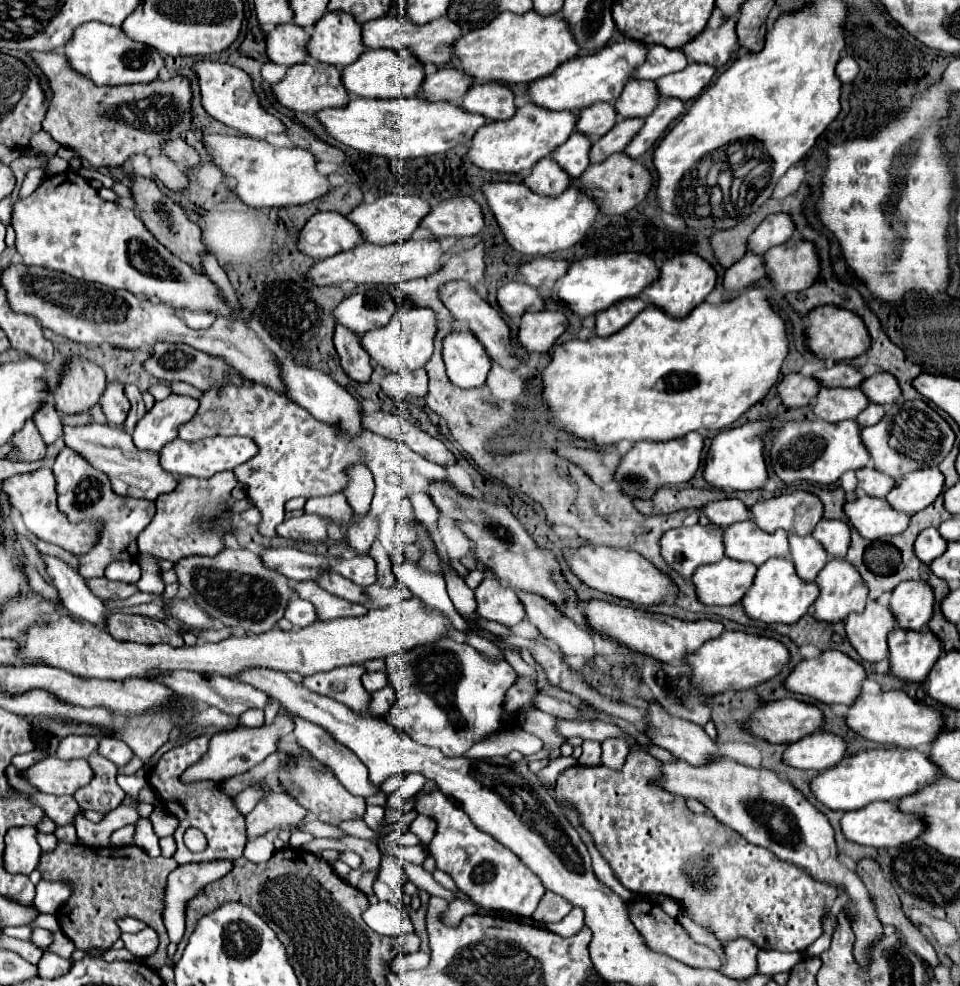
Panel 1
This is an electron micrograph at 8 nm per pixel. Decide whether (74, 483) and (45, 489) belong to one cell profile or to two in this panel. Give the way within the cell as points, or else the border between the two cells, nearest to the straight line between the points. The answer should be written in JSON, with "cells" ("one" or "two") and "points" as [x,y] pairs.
{"cells":"two","points":[[50,465],[56,479],[56,496],[58,496],[59,509],[67,515],[68,520],[74,522],[92,519],[104,520],[104,527],[100,532]]}

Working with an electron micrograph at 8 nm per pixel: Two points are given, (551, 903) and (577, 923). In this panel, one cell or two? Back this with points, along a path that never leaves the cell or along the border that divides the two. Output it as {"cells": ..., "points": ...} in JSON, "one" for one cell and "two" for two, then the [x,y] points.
{"cells":"two","points":[[541,924],[542,922],[562,921],[563,917],[566,917],[569,914],[569,911],[571,911],[571,909],[573,909],[574,906]]}

